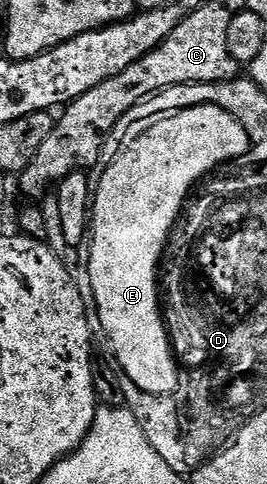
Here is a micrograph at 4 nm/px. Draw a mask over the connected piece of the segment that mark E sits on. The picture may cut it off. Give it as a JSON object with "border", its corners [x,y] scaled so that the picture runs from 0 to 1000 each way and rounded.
{"border":[[[801,217],[738,219],[610,242],[539,269],[498,295],[498,308],[472,316],[464,310],[423,326],[412,341],[390,343],[393,360],[382,362],[378,376],[360,376],[356,382],[341,417],[341,496],[330,500],[333,597],[363,628],[378,680],[408,694],[408,713],[438,736],[431,756],[453,781],[479,783],[528,816],[610,824],[648,808],[655,771],[663,779],[678,779],[655,733],[648,750],[633,742],[603,667],[581,643],[573,605],[573,556],[588,523],[603,523],[603,498],[618,498],[618,473],[633,473],[633,457],[648,457],[648,440],[663,440],[663,415],[678,415],[693,382],[730,372],[757,357],[753,349],[783,349],[798,333],[828,333],[828,324],[873,324],[873,316],[929,318],[936,304],[925,271],[910,271],[910,262],[895,262],[888,248],[850,238],[850,229]]]}

